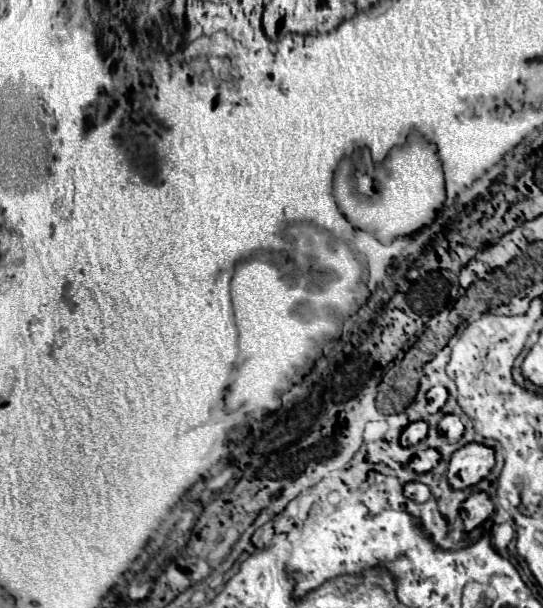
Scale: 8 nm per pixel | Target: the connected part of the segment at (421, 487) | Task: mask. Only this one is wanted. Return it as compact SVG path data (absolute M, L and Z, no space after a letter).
M410 482L403 488L404 495L416 502L423 503L431 497L430 489L423 483Z

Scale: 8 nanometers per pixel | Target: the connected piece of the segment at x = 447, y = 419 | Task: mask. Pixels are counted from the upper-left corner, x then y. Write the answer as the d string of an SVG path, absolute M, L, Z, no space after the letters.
M444 415L442 421L438 423L438 429L450 441L458 441L464 435L464 425L462 425L460 417L456 417L456 415Z

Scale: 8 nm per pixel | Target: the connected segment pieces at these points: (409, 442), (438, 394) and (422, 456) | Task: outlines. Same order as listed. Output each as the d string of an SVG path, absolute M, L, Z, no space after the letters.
M418 421L408 425L400 436L400 444L404 447L416 445L421 441L421 430L418 430Z
M437 385L432 387L426 393L428 413L433 414L439 411L448 399L448 391L443 386Z
M429 448L413 457L409 461L408 466L413 471L416 471L416 473L423 473L431 471L434 467L438 465L440 460L440 453L433 448Z

